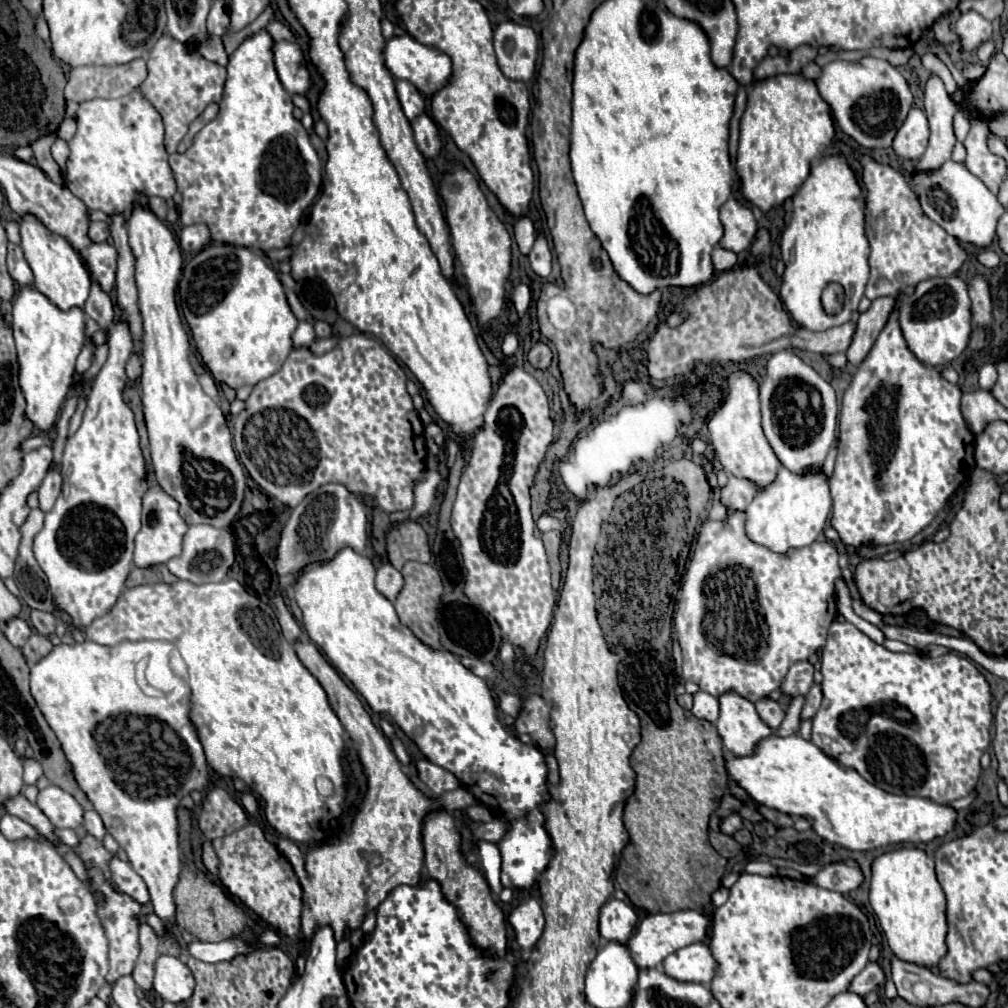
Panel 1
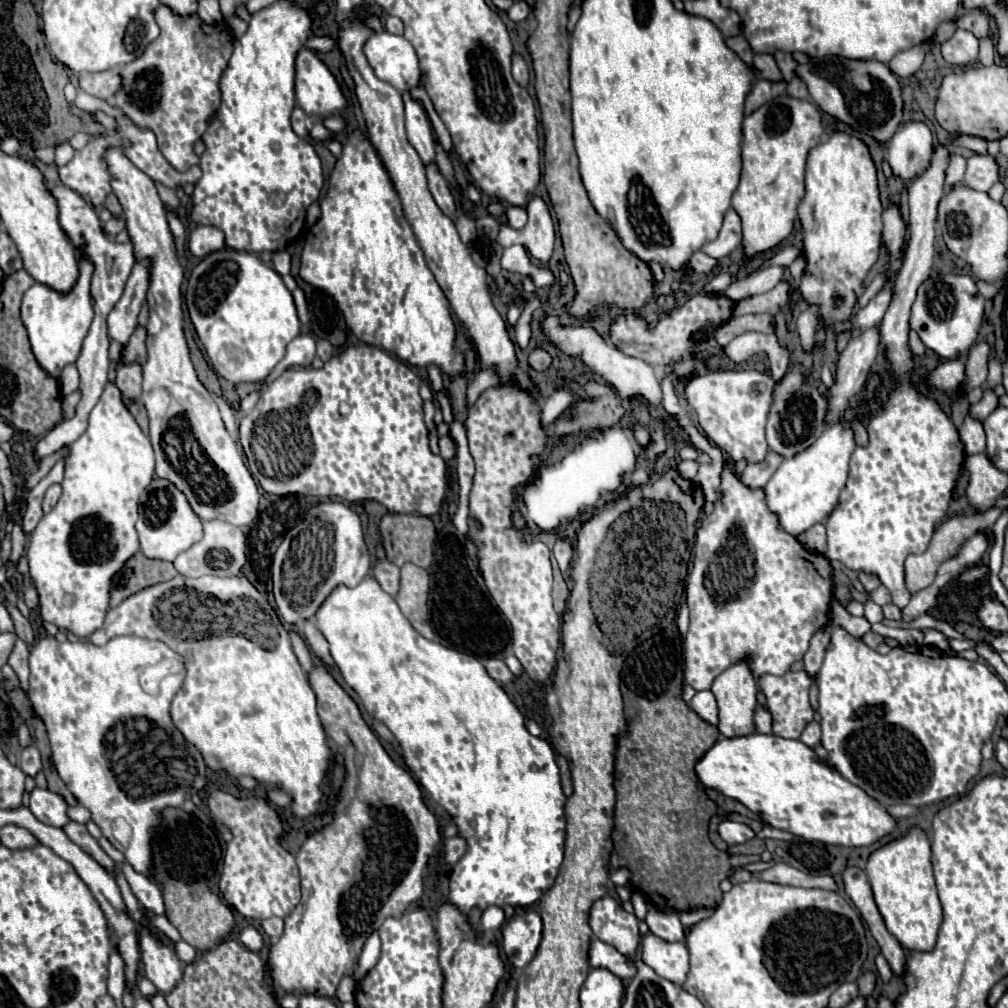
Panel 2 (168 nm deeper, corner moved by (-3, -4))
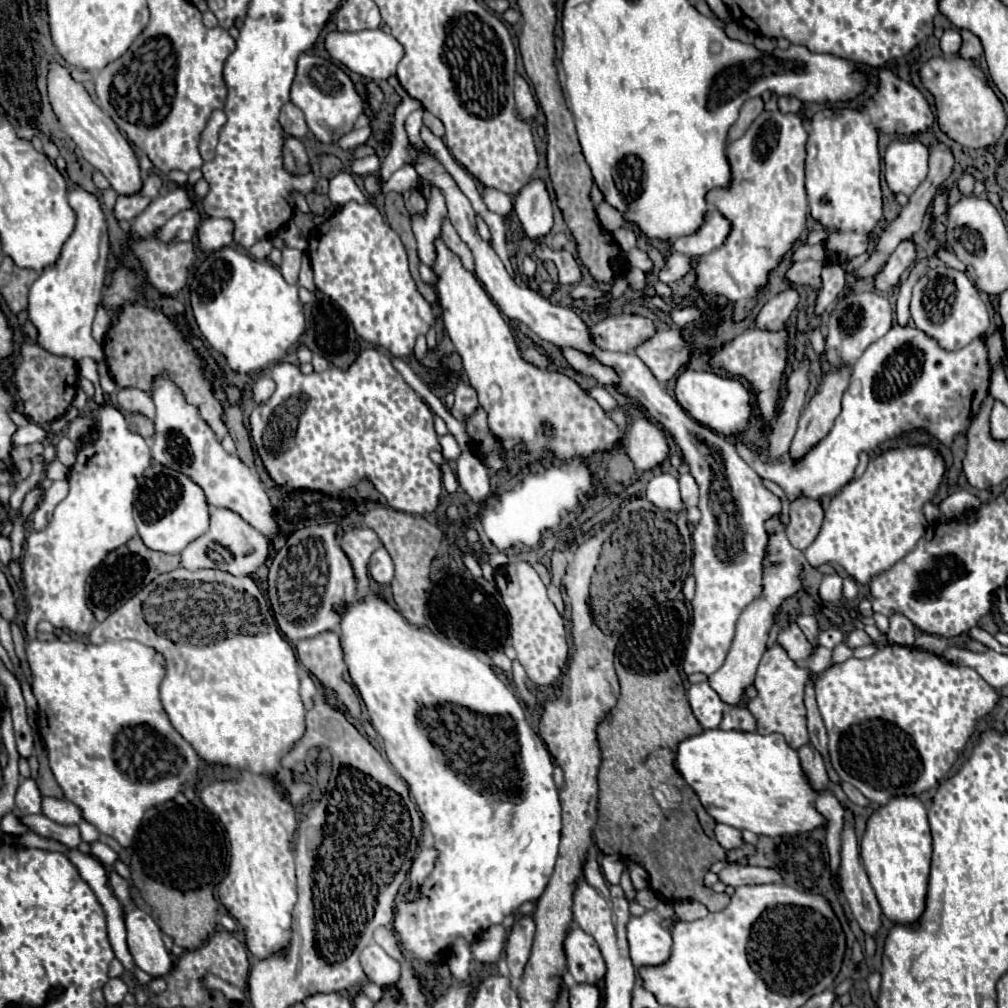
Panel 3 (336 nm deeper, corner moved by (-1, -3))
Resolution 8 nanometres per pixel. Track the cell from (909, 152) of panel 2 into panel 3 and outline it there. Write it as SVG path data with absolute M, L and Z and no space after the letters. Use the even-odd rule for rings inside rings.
M916 139L892 141L884 157L884 177L890 191L910 197L928 173L928 149Z

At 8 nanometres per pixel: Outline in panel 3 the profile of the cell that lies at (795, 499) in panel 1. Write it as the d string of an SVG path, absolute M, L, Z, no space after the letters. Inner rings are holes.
M894 325L890 331L872 343L850 373L848 389L842 397L842 411L836 417L832 431L806 453L804 459L794 463L770 463L762 461L748 445L742 441L734 443L736 453L760 475L778 483L788 499L796 499L800 495L822 499L824 495L836 495L842 485L846 485L854 477L854 469L858 465L858 455L874 453L884 441L896 439L908 431L922 429L938 443L950 447L956 435L966 435L970 423L978 415L978 373L980 373L980 405L988 395L990 387L990 361L988 361L988 347L986 335L974 339L964 349L946 351L942 349L936 339L928 337L918 327L902 327ZM896 351L914 351L920 357L920 373L908 385L888 383L882 385L882 369L890 355Z

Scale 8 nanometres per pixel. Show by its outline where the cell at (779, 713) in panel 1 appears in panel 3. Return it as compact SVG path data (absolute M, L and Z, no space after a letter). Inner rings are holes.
M730 705L724 711L724 719L720 729L736 729L736 731L756 731L756 719L744 705Z

